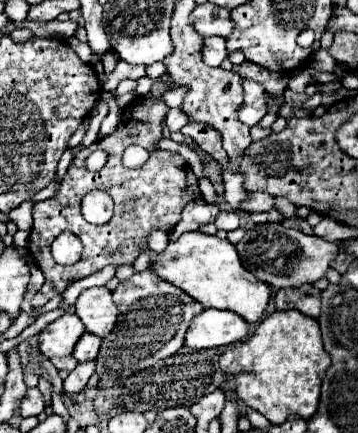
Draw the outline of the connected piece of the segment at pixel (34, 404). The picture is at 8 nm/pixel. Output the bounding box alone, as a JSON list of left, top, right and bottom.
[19,387,45,417]

